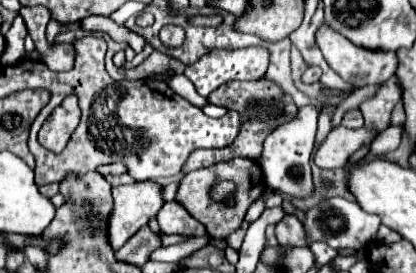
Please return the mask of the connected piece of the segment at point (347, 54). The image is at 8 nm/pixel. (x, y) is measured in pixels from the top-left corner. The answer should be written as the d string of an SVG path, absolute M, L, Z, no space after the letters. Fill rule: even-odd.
M321 25L315 33L315 41L325 57L325 61L329 63L329 67L347 83L355 85L355 87L365 87L365 85L381 85L383 81L387 81L389 77L393 77L395 69L397 69L397 57L395 53L389 51L373 51L373 49L363 49L353 45L349 39L345 39L341 33L337 33L335 29L331 29L329 25Z

